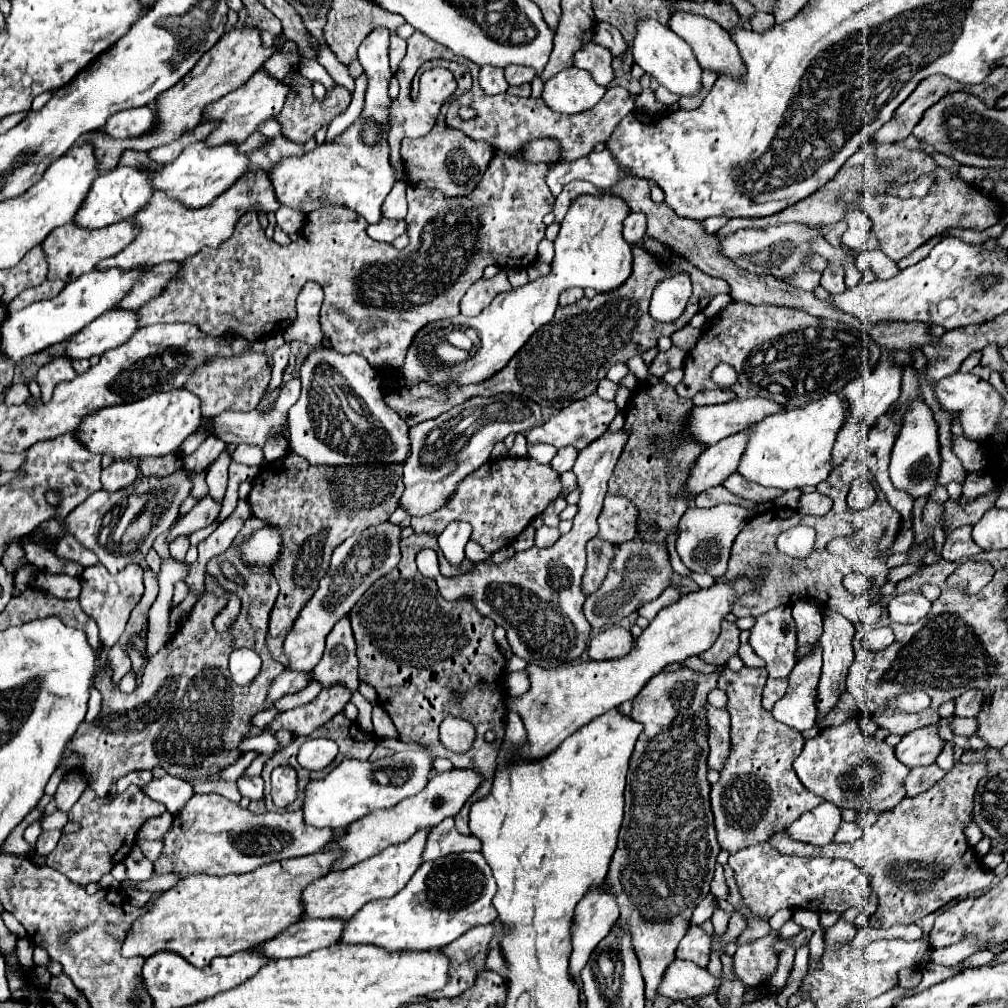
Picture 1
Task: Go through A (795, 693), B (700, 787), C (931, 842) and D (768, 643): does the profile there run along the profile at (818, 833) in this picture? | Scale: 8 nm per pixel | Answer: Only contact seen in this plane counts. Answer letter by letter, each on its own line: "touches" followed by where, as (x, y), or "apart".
A: apart
B: apart
C: touches (803, 843)
D: apart

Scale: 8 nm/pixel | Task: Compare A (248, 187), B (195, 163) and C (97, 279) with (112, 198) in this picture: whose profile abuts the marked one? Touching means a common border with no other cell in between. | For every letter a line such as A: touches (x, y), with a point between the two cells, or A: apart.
A: touches (142, 207)
B: touches (151, 184)
C: apart

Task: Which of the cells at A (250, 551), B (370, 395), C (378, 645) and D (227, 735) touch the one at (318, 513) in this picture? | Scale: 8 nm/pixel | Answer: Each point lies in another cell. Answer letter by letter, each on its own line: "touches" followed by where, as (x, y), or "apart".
A: touches (279, 539)
B: touches (342, 465)
C: apart
D: touches (268, 622)

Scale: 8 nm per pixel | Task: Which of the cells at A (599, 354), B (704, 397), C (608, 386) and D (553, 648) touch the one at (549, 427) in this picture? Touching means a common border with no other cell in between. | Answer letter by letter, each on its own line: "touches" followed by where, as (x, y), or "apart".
A: touches (576, 400)
B: apart
C: touches (603, 399)
D: touches (593, 440)

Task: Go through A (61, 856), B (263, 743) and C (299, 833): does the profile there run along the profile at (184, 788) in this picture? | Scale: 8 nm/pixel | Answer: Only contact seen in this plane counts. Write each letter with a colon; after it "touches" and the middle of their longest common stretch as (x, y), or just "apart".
A: touches (152, 799)
B: apart
C: touches (184, 805)

